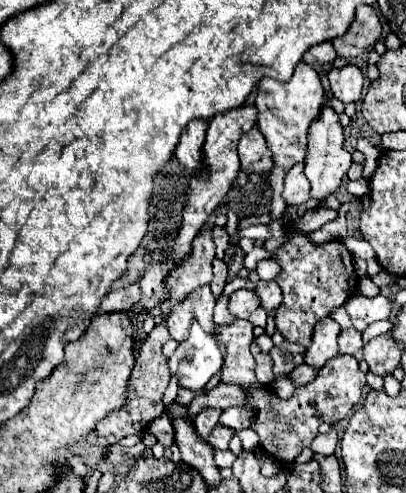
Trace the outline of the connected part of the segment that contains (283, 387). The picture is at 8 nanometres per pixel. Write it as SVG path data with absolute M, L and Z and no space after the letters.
M280 376L280 380L274 380L274 384L276 384L276 396L280 396L280 398L290 398L292 396L292 392L294 392L294 384L290 382L290 378L288 376Z

